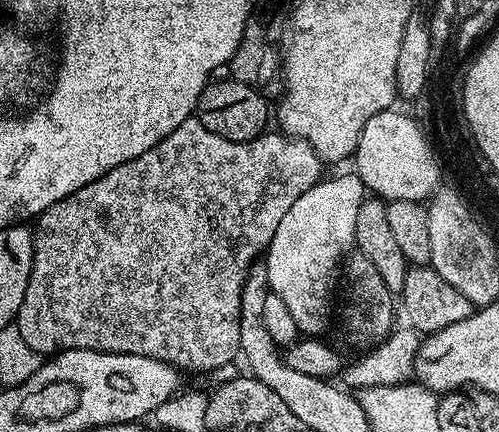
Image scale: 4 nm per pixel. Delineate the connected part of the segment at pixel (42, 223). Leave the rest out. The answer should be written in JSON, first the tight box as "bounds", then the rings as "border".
{"bounds":[17,118,324,372],"border":[[[197,118],[181,122],[181,126],[177,126],[173,134],[157,142],[157,146],[145,150],[145,154],[129,162],[121,162],[121,166],[89,182],[89,186],[81,186],[81,190],[61,198],[61,202],[49,206],[49,210],[45,210],[37,218],[33,228],[35,245],[29,286],[25,286],[25,298],[17,317],[21,338],[25,338],[25,342],[29,342],[29,346],[33,346],[33,350],[41,354],[65,350],[97,350],[117,354],[141,354],[145,358],[157,358],[161,362],[172,364],[174,368],[189,368],[193,372],[211,372],[214,368],[225,367],[234,356],[236,359],[240,355],[241,290],[249,266],[260,259],[261,253],[271,243],[273,234],[277,234],[277,222],[285,218],[289,206],[293,206],[293,202],[297,202],[297,198],[301,198],[305,190],[319,183],[324,175],[323,168],[324,161],[319,159],[313,146],[309,146],[309,142],[300,140],[298,136],[268,130],[256,140],[242,144],[229,138],[221,138],[221,134],[213,134],[213,130],[206,128]]]}

